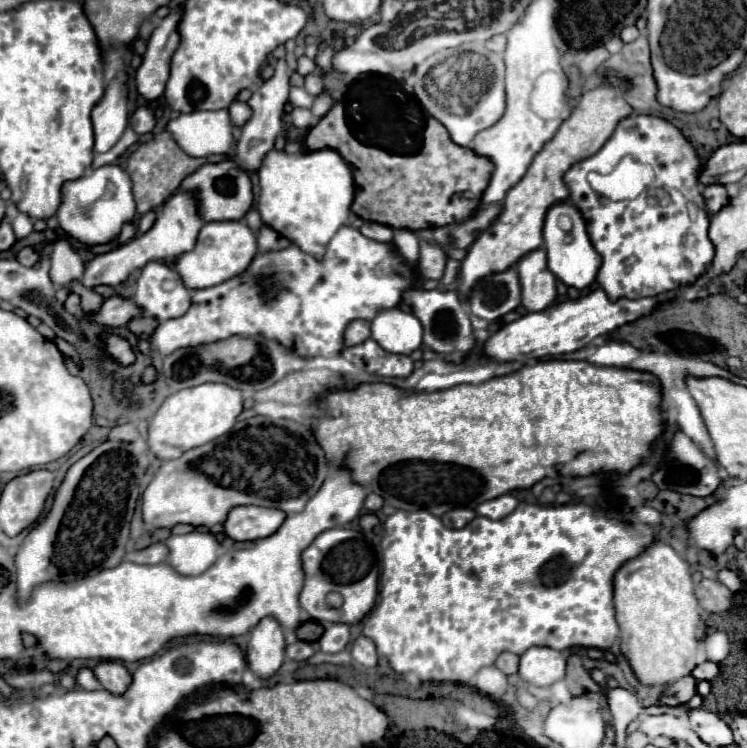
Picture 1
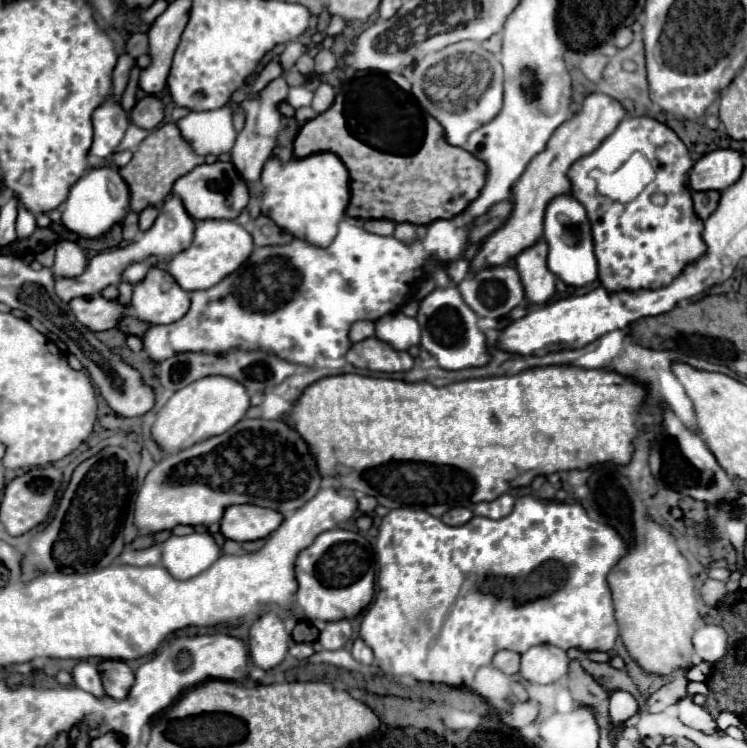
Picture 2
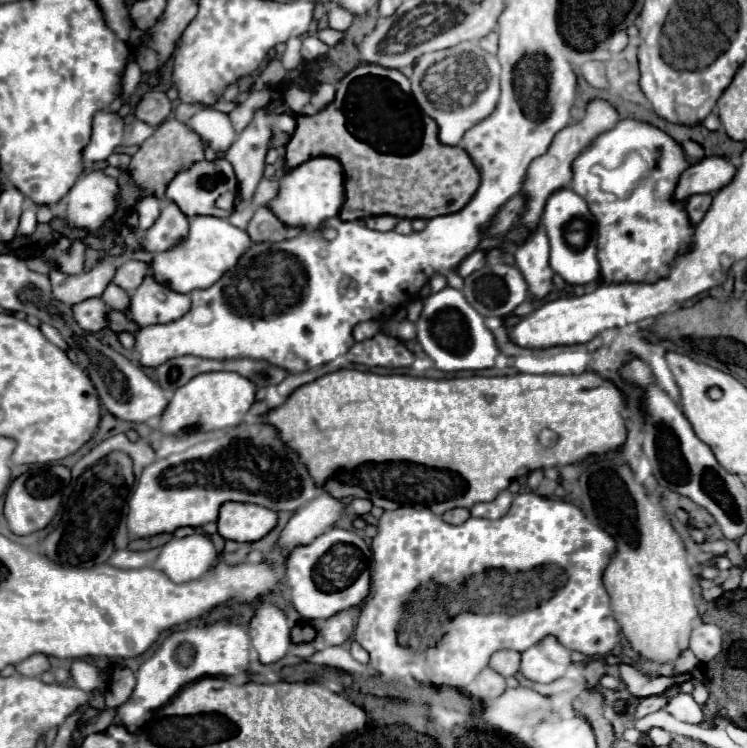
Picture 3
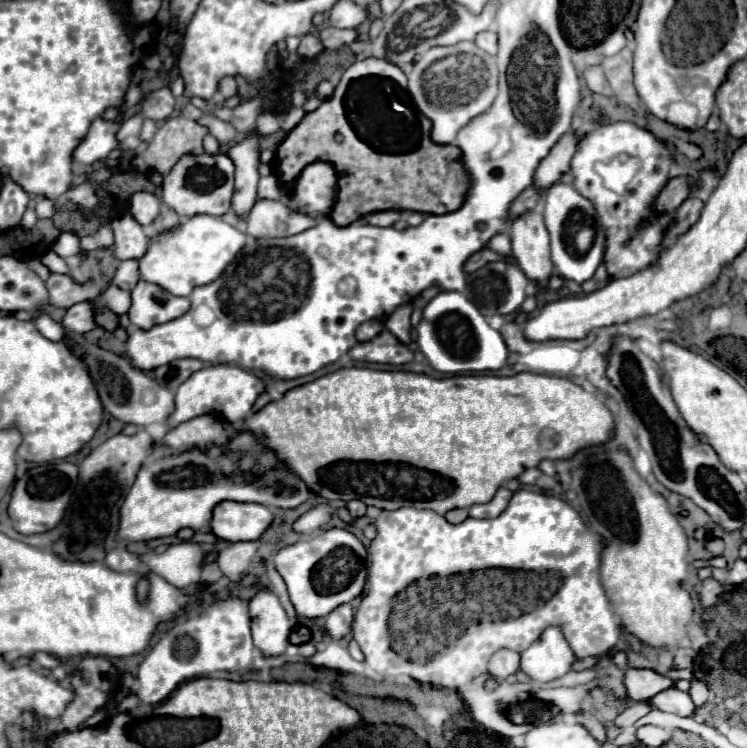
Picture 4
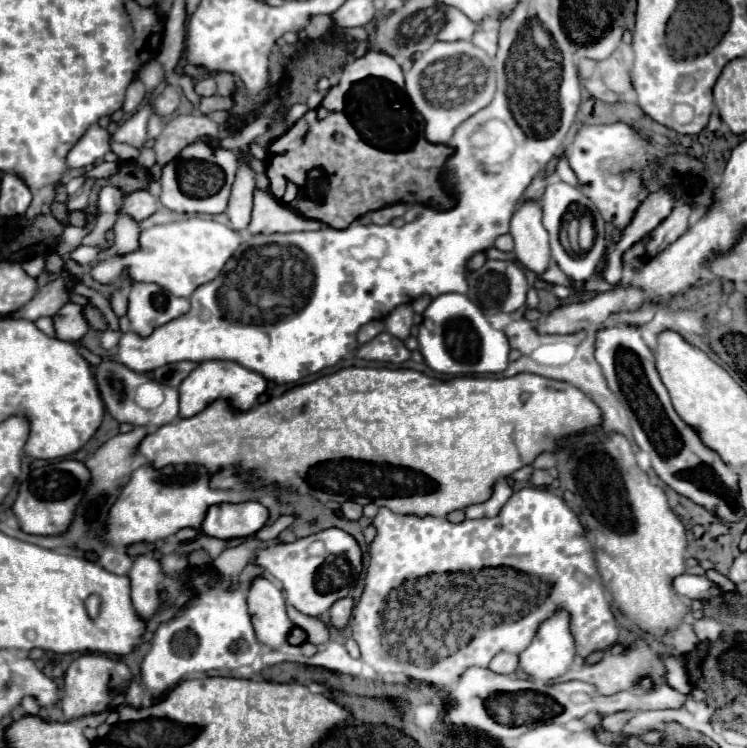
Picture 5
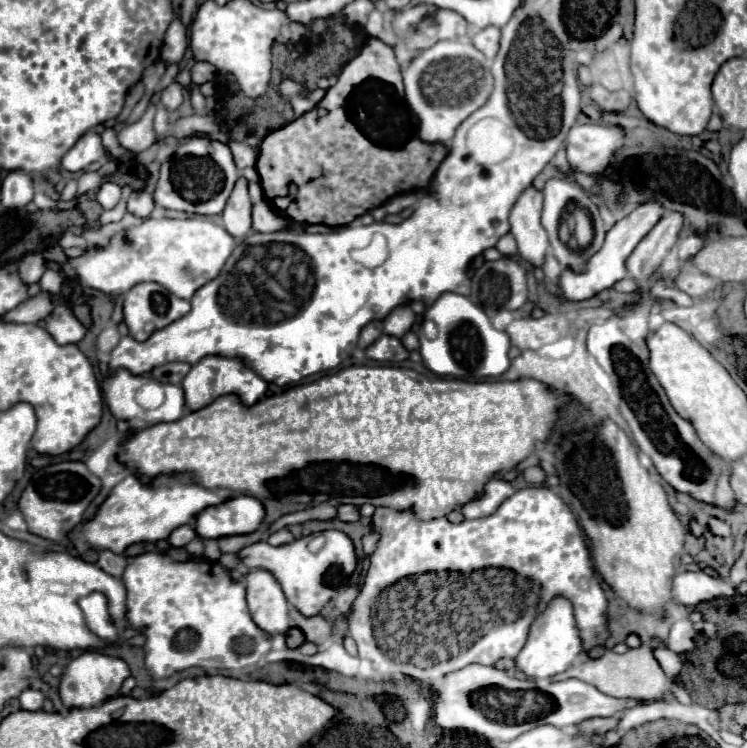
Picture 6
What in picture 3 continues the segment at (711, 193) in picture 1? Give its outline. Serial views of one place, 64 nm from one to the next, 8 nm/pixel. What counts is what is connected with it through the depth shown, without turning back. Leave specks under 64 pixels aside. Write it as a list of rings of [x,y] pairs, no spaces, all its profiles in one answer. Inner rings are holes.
[[[694,194],[694,196],[688,198],[686,210],[688,210],[688,216],[690,216],[692,224],[702,222],[702,218],[708,212],[710,204],[712,204],[712,196],[710,194]]]

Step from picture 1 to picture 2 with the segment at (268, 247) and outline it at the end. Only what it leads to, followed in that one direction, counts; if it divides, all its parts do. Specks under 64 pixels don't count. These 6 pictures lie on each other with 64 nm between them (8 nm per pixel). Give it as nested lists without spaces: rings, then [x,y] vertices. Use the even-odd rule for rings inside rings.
[[[260,216],[252,222],[252,228],[250,228],[250,234],[254,238],[254,244],[256,246],[282,246],[282,244],[290,244],[294,238],[280,230],[270,218],[266,216]]]

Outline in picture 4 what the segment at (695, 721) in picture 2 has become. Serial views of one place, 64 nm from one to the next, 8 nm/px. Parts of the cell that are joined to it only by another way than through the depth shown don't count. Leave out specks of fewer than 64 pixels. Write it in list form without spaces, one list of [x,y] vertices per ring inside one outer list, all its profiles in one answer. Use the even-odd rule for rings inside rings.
[[[668,688],[660,694],[656,694],[654,698],[650,698],[648,702],[658,710],[664,710],[664,712],[670,712],[676,716],[684,716],[684,718],[692,716],[696,710],[688,692],[680,692],[678,688]]]

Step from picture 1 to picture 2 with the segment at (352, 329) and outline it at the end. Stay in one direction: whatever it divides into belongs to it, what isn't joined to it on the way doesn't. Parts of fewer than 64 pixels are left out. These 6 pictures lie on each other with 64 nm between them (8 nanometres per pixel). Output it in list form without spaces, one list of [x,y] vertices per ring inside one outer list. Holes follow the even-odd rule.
[[[354,322],[350,326],[350,334],[348,334],[350,342],[362,342],[370,336],[374,336],[374,322]]]

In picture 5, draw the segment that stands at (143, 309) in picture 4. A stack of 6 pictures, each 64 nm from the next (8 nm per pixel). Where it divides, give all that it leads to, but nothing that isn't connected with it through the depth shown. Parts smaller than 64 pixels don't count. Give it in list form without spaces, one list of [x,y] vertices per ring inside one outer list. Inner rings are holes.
[[[136,282],[128,292],[128,318],[132,330],[140,336],[152,334],[154,328],[186,314],[190,310],[188,298],[178,298],[158,284]]]

